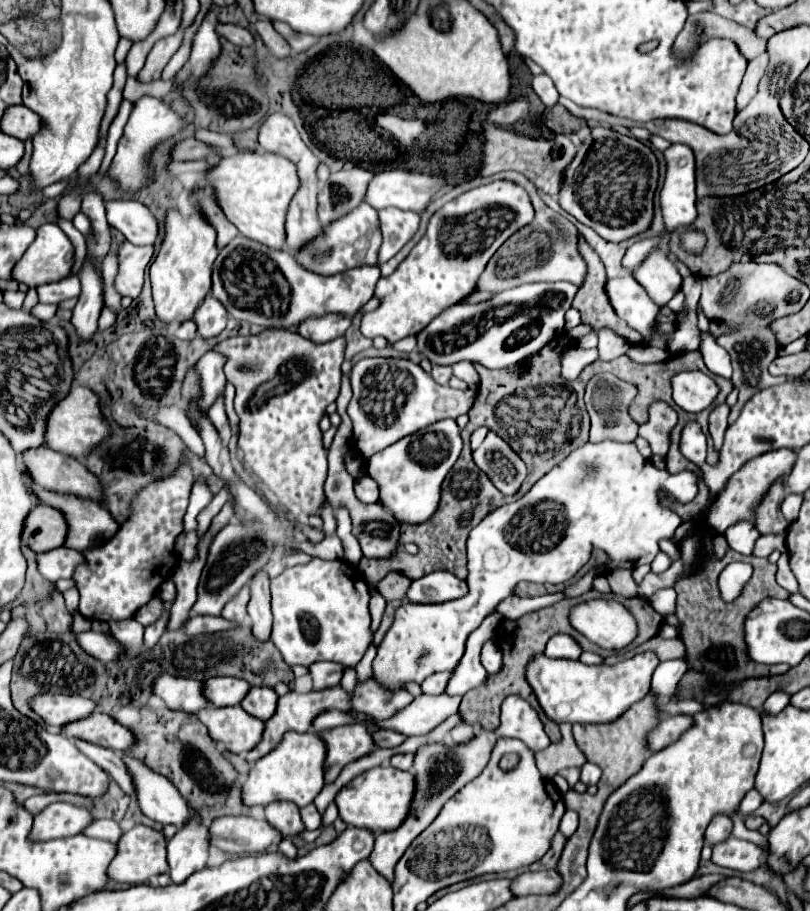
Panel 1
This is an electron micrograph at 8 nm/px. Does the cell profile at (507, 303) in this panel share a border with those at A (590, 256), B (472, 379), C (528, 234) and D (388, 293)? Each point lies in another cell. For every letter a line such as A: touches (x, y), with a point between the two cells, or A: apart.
A: touches (574, 296)
B: touches (465, 360)
C: touches (549, 282)
D: touches (437, 315)

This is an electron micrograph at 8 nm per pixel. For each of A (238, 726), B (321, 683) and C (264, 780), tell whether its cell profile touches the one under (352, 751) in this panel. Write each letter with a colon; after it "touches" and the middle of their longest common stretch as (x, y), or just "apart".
A: apart
B: apart
C: touches (324, 758)

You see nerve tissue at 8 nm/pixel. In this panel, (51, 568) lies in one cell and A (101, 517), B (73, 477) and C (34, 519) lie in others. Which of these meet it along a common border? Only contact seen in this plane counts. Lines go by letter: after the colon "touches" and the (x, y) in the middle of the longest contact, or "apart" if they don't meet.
A: touches (72, 548)
B: apart
C: touches (50, 550)

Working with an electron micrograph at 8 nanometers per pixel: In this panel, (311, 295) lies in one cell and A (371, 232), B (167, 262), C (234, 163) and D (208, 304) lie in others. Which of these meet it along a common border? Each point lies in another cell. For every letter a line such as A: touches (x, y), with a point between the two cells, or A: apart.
A: touches (327, 275)
B: touches (211, 272)
C: touches (261, 243)
D: touches (220, 303)

